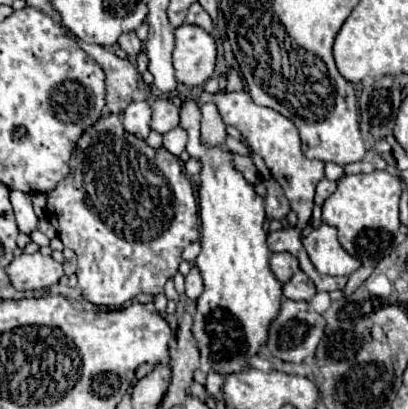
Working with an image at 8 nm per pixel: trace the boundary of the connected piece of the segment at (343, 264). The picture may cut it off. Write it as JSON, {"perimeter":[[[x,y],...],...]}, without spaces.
{"perimeter":[[[321,224],[319,228],[311,230],[303,240],[303,246],[321,274],[351,276],[361,266],[357,258],[351,258],[351,254],[343,250],[337,240],[337,230],[329,224]]]}

